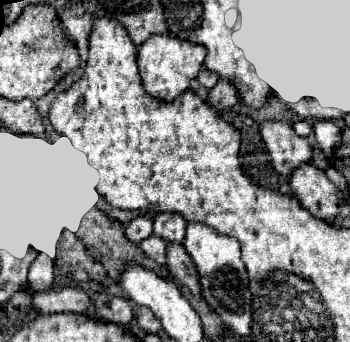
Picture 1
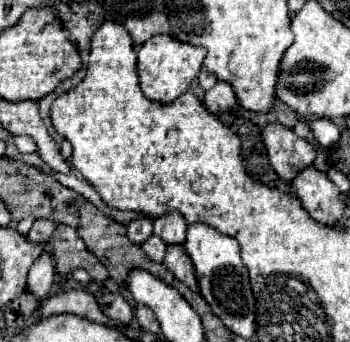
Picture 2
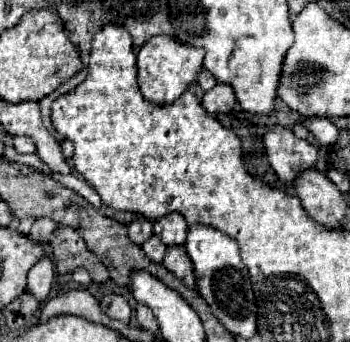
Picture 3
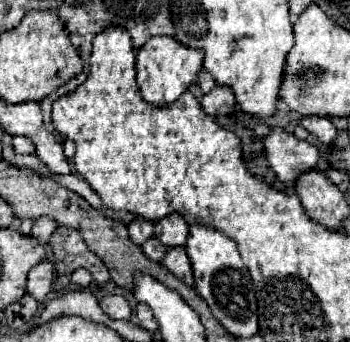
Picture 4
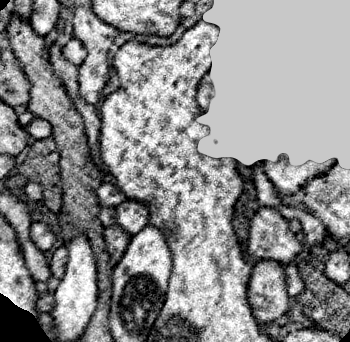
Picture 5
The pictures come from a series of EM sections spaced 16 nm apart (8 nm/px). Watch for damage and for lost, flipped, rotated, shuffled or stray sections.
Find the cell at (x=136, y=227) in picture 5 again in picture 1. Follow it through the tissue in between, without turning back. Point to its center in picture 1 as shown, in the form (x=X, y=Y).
(x=171, y=228)

